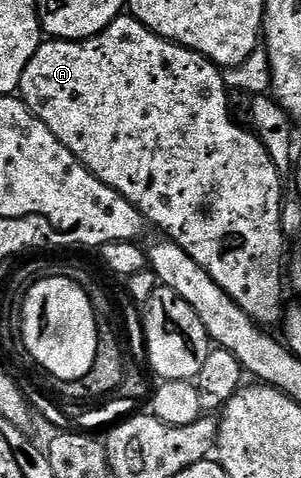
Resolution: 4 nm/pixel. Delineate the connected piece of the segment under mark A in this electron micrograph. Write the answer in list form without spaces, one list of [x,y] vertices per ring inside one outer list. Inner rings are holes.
[[[120,16],[109,24],[97,36],[85,38],[82,42],[64,42],[62,40],[44,40],[37,48],[33,60],[25,68],[21,76],[17,94],[23,99],[23,103],[33,111],[44,124],[73,152],[73,156],[88,170],[93,176],[97,176],[109,188],[113,188],[125,200],[129,200],[136,208],[143,213],[144,219],[151,222],[159,230],[164,230],[166,237],[177,243],[221,288],[225,288],[228,296],[245,311],[246,314],[259,323],[264,328],[271,328],[271,325],[278,323],[285,313],[283,306],[283,286],[285,290],[285,262],[283,266],[283,207],[285,197],[283,198],[284,175],[279,174],[277,165],[270,158],[265,144],[255,132],[250,129],[242,130],[237,123],[231,119],[231,106],[227,103],[229,89],[223,79],[224,71],[210,62],[201,52],[193,52],[189,48],[179,46],[175,42],[170,42],[161,37],[160,34],[154,34],[145,24],[141,24],[133,17]]]

